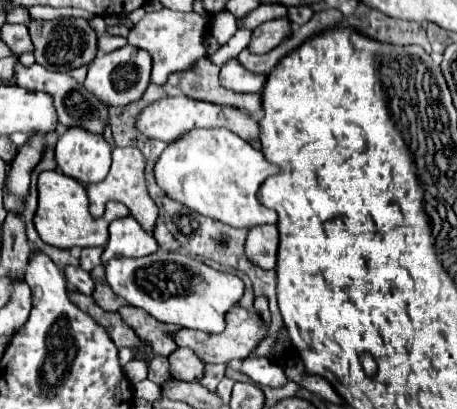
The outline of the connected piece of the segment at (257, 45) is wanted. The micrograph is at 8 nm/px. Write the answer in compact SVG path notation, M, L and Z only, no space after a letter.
M287 18L269 20L255 28L253 38L249 42L249 50L253 54L265 54L265 52L277 48L289 34L291 34L291 22Z

